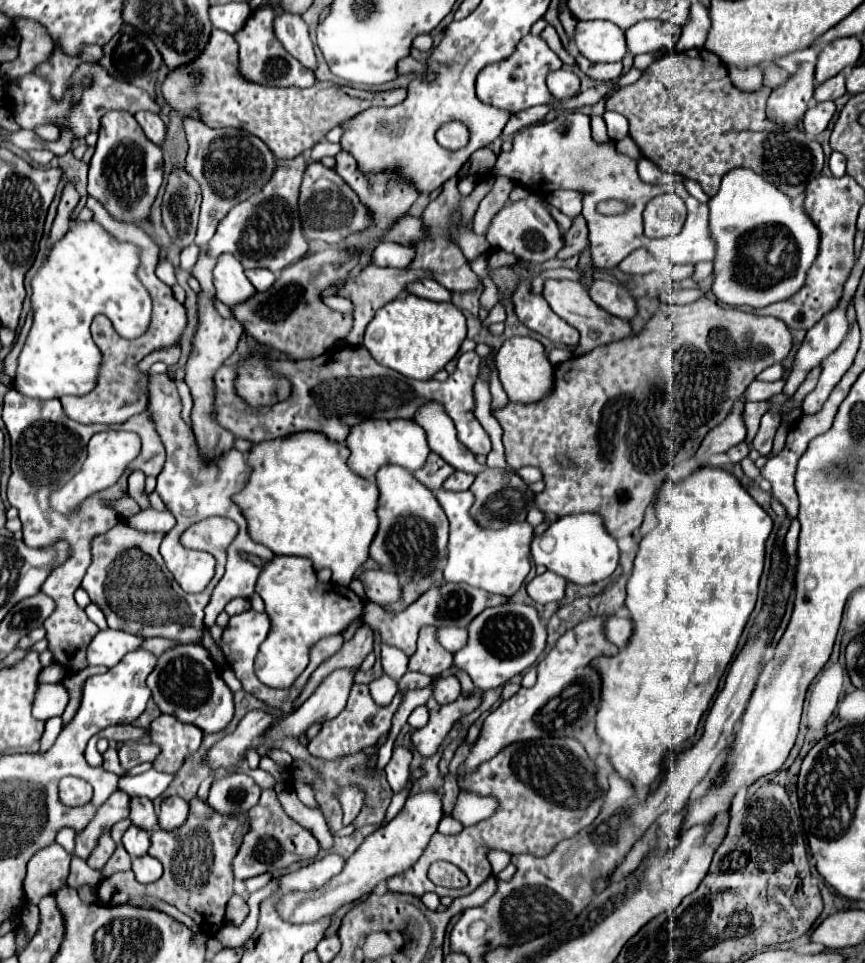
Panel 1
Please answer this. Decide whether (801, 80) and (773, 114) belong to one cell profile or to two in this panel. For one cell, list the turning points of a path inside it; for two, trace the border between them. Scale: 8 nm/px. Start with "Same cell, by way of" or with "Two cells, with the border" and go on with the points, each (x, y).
Same cell, by way of (790, 89)

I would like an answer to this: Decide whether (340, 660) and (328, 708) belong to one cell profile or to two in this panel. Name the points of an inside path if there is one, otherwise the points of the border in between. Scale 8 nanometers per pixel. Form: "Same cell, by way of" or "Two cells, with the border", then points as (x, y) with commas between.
Two cells, with the border (295, 708), (301, 706), (305, 700), (312, 697), (317, 686), (320, 686), (320, 683), (329, 674), (333, 673), (333, 670), (357, 670)

